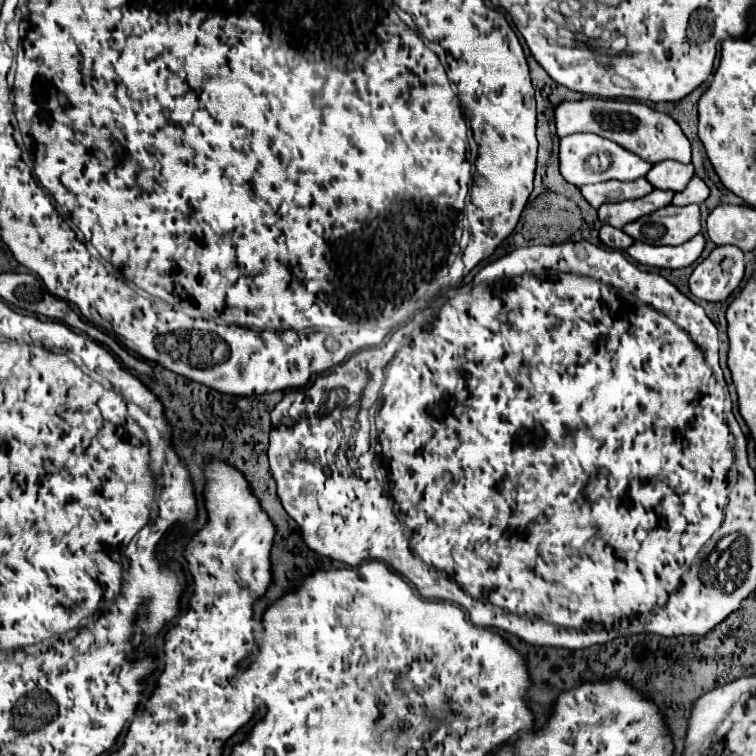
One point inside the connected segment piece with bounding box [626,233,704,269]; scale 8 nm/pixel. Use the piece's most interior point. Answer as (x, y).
(683, 255)

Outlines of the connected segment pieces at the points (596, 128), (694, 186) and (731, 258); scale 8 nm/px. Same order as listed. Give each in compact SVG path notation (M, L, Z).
M584 97L580 101L562 101L554 111L554 121L558 137L566 137L572 133L596 133L636 153L638 157L642 157L652 165L666 159L690 163L690 141L684 137L680 125L670 115L658 113L638 101L598 99L598 97Z
M692 177L684 191L674 193L672 205L690 205L690 203L700 205L700 203L708 197L708 193L710 193L710 191L708 191L706 183L704 183L700 177Z
M716 247L690 275L690 293L698 299L722 303L744 277L744 253L738 247Z

